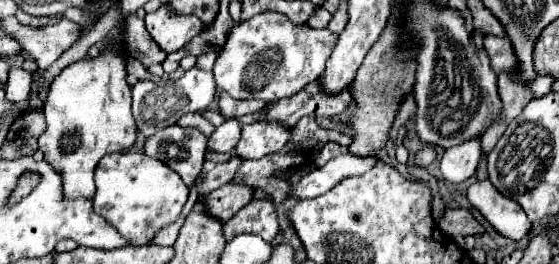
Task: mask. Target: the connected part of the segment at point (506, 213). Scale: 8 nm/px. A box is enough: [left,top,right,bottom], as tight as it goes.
[467,181,533,241]

